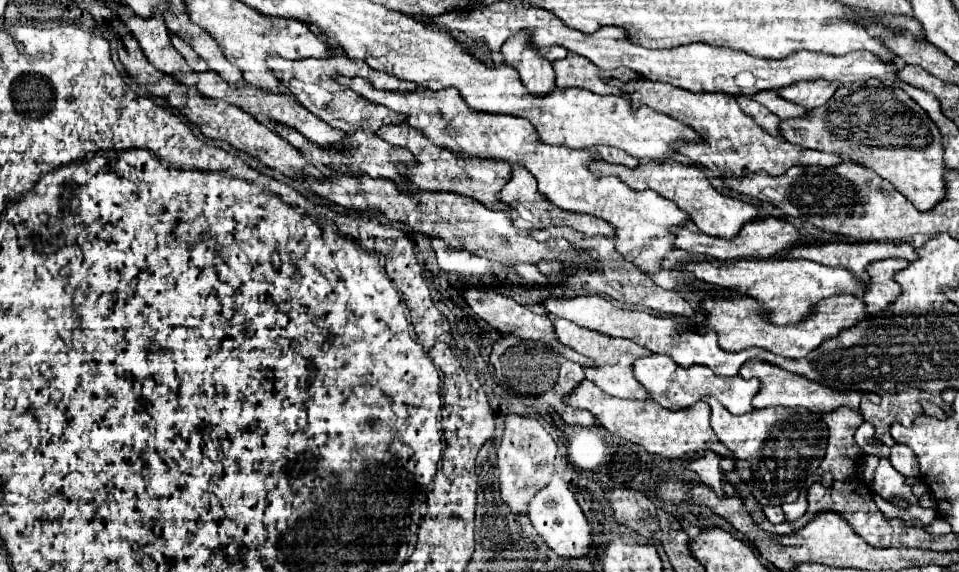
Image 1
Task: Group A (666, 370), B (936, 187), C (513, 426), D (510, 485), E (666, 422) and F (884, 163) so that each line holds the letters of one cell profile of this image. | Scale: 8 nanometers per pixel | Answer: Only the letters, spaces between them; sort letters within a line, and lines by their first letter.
A
B F
C D
E

